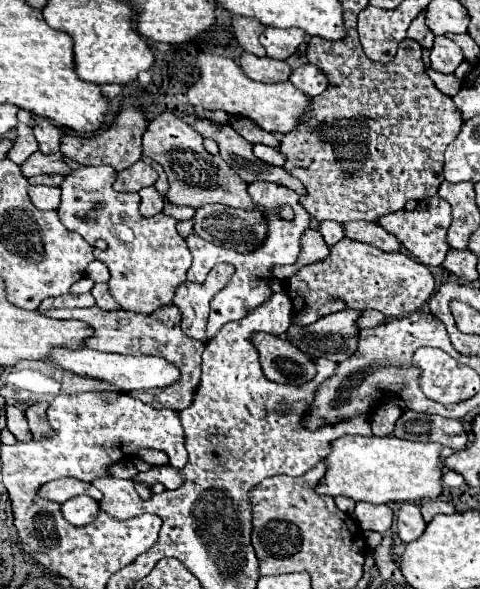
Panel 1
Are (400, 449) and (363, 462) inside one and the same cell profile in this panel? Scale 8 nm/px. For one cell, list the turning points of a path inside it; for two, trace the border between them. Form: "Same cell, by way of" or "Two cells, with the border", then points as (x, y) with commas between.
Same cell, by way of (381, 460)

